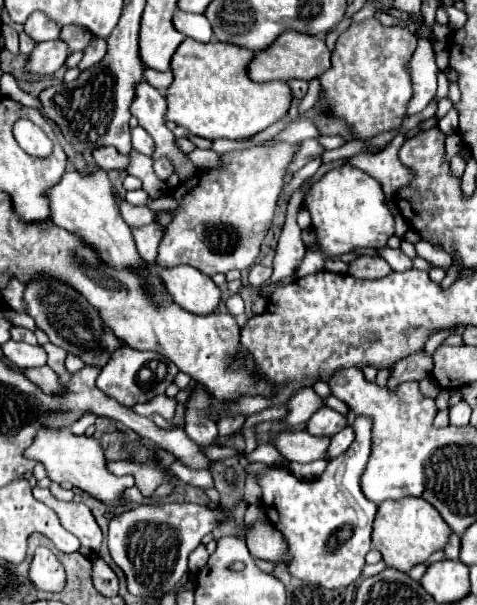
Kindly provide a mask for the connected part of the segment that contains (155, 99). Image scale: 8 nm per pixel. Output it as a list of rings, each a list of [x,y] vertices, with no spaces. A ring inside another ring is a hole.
[[[140,80],[136,84],[136,100],[132,100],[132,116],[138,118],[138,124],[148,130],[148,134],[156,142],[156,150],[152,154],[152,159],[160,156],[168,156],[174,162],[174,168],[180,176],[180,180],[188,180],[190,176],[196,174],[196,168],[192,162],[176,148],[174,144],[174,134],[166,128],[164,122],[164,112],[166,112],[166,96],[152,88],[146,80]]]

